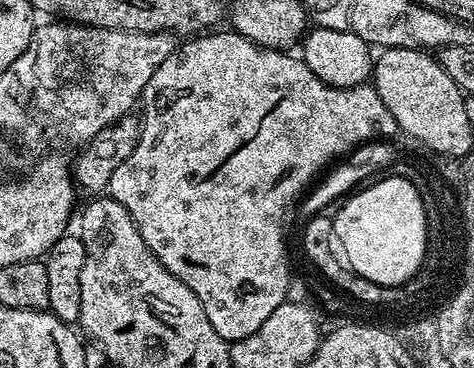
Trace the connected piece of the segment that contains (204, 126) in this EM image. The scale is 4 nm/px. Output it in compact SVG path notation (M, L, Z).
M233 29L222 30L203 33L183 42L186 44L183 47L181 44L180 49L175 49L170 56L165 57L152 74L152 79L148 81L141 95L141 102L150 104L146 107L146 116L143 114L140 119L142 131L138 134L138 144L136 149L132 149L132 157L128 157L118 166L116 173L112 173L108 195L120 205L124 205L124 209L128 209L132 221L136 221L136 229L140 229L140 237L144 237L144 245L148 245L160 265L164 265L168 273L184 281L184 285L188 285L188 289L196 293L200 305L204 305L204 313L208 313L208 321L212 321L212 329L216 329L222 339L233 341L256 333L256 329L260 329L260 325L264 325L264 321L272 317L272 309L287 302L286 294L292 270L286 264L288 250L282 240L282 214L286 199L291 196L298 199L315 182L314 174L317 171L325 172L331 164L341 160L355 147L390 137L386 135L397 136L399 129L392 113L388 113L384 101L380 101L380 93L376 93L374 86L329 87L327 83L320 81L320 77L316 77L316 73L312 73L312 69L308 69L308 65L301 58L293 59L285 50L272 51L268 47L258 47L252 40L246 39Z

